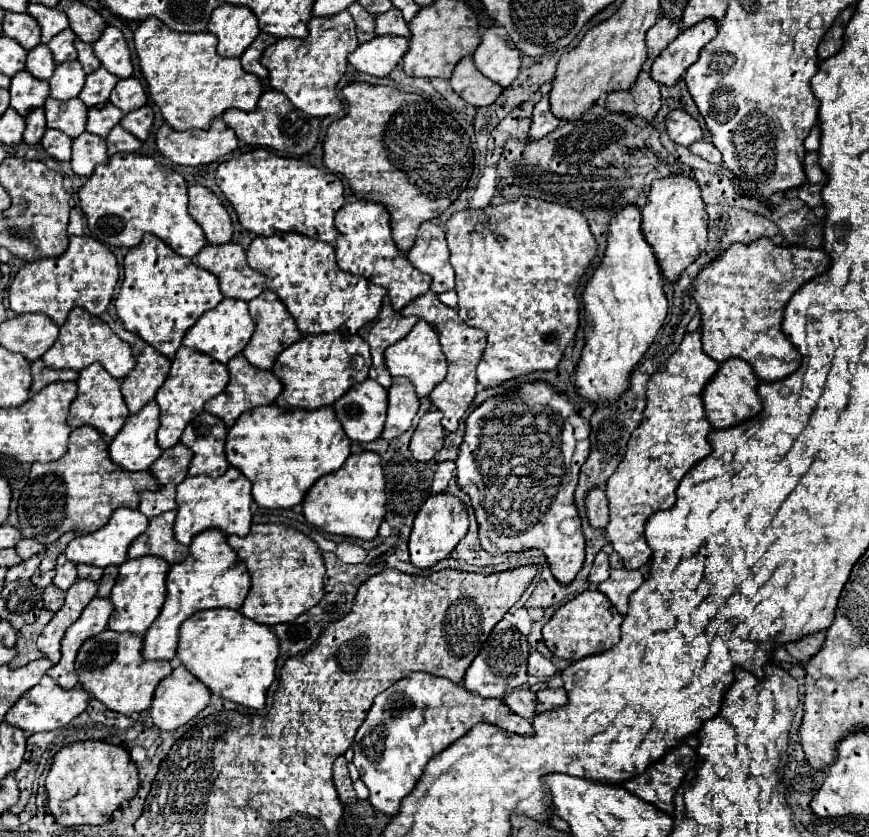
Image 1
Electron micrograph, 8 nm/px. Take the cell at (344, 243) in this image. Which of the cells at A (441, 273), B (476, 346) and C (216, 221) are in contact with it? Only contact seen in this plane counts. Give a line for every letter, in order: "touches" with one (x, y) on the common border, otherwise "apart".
A: touches (419, 270)
B: touches (414, 300)
C: apart

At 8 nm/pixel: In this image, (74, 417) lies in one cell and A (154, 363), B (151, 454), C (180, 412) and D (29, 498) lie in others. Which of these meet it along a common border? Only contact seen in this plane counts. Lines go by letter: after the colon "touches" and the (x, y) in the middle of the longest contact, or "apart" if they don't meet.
A: touches (123, 398)
B: touches (120, 430)
C: apart
D: touches (94, 429)

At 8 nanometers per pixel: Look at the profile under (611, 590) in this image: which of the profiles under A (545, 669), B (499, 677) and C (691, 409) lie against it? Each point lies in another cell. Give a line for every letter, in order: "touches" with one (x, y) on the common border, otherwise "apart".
A: apart
B: apart
C: touches (630, 569)

